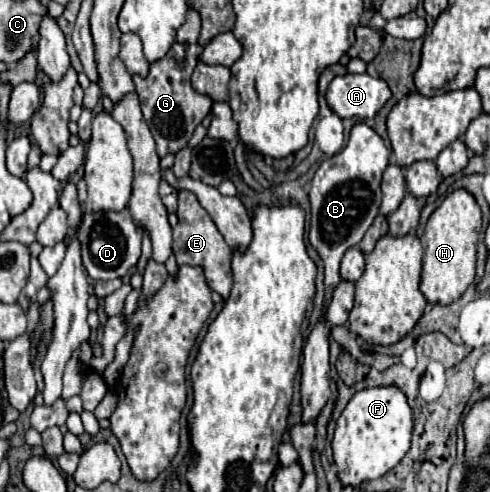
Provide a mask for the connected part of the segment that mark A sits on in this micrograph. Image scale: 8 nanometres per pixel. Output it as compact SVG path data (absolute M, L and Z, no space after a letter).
M368 73L362 75L344 75L334 77L328 85L326 101L330 109L342 117L360 117L368 119L374 117L384 103L390 99L390 89L384 79L370 77Z

